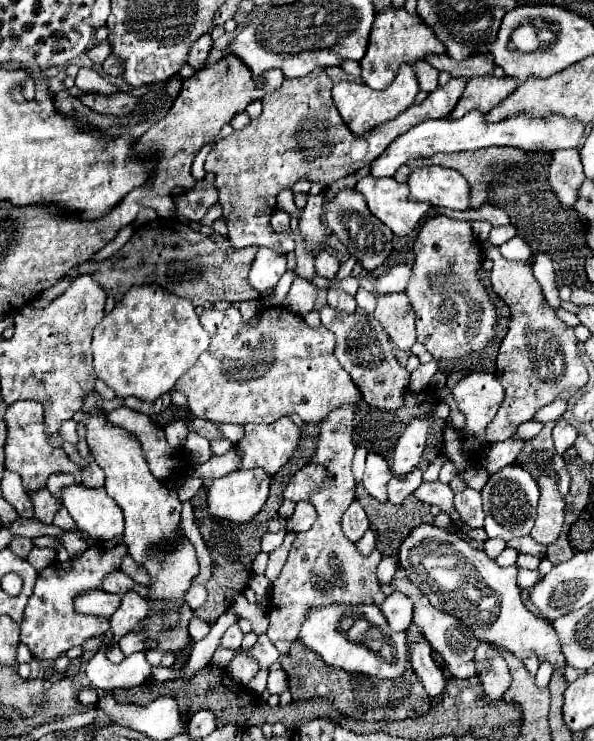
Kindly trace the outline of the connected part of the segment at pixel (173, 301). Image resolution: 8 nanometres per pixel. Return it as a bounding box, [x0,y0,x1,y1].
[93,284,209,400]

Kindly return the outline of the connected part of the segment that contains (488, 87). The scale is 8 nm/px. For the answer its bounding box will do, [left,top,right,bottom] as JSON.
[447,78,517,120]

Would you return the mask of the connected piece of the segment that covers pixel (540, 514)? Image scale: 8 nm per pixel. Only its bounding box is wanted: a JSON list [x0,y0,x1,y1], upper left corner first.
[531,474,565,544]

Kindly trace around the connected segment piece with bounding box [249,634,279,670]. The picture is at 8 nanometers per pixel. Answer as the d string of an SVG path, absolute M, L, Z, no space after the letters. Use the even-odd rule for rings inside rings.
M265 634L259 636L257 644L249 650L249 654L259 662L259 668L263 668L263 670L267 670L273 662L279 660L279 652L277 652L277 648L273 646L273 642L271 642Z

